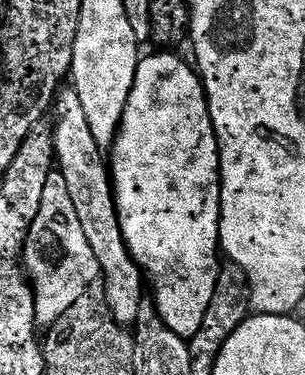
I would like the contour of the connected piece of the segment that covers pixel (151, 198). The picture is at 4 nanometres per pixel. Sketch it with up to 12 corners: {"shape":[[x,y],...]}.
{"shape":[[140,60],[117,216],[167,329],[217,292],[221,150],[201,76]]}

